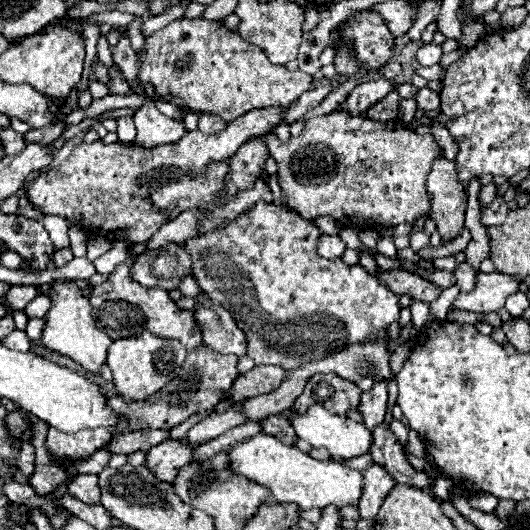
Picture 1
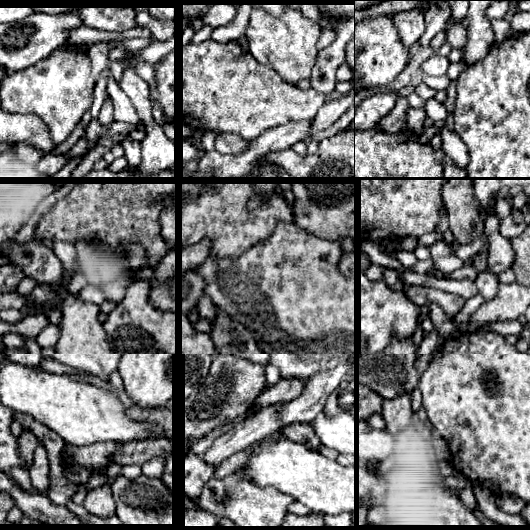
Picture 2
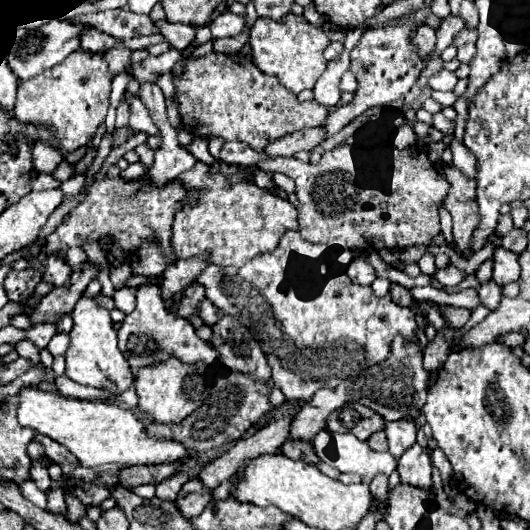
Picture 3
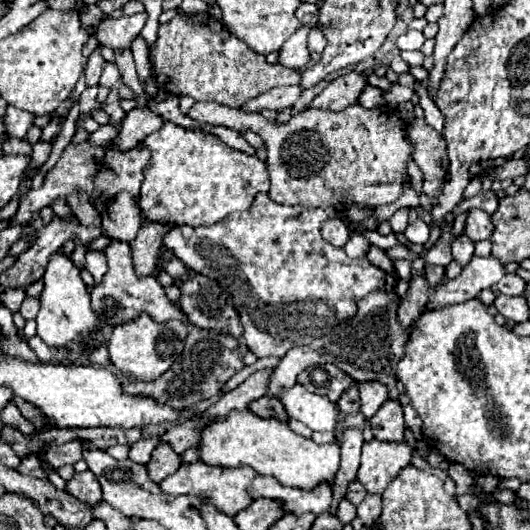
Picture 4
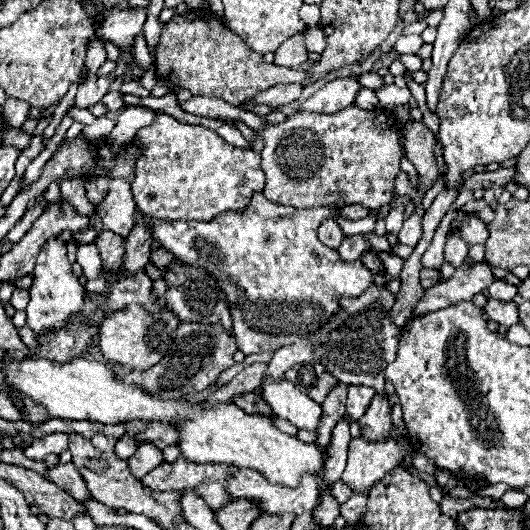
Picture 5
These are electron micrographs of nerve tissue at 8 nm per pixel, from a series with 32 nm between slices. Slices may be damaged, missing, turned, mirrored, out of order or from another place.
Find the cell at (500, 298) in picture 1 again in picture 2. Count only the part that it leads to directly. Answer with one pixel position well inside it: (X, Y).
(512, 301)

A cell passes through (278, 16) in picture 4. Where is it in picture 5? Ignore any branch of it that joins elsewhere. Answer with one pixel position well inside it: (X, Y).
(259, 5)

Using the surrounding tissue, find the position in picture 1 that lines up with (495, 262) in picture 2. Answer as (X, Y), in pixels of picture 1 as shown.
(474, 252)

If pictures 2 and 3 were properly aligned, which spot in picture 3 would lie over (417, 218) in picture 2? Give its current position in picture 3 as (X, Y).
(421, 230)

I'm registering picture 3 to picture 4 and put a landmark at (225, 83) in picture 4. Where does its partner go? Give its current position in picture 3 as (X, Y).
(255, 123)

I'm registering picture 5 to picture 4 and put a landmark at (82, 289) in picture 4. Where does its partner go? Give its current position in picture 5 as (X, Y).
(73, 280)

